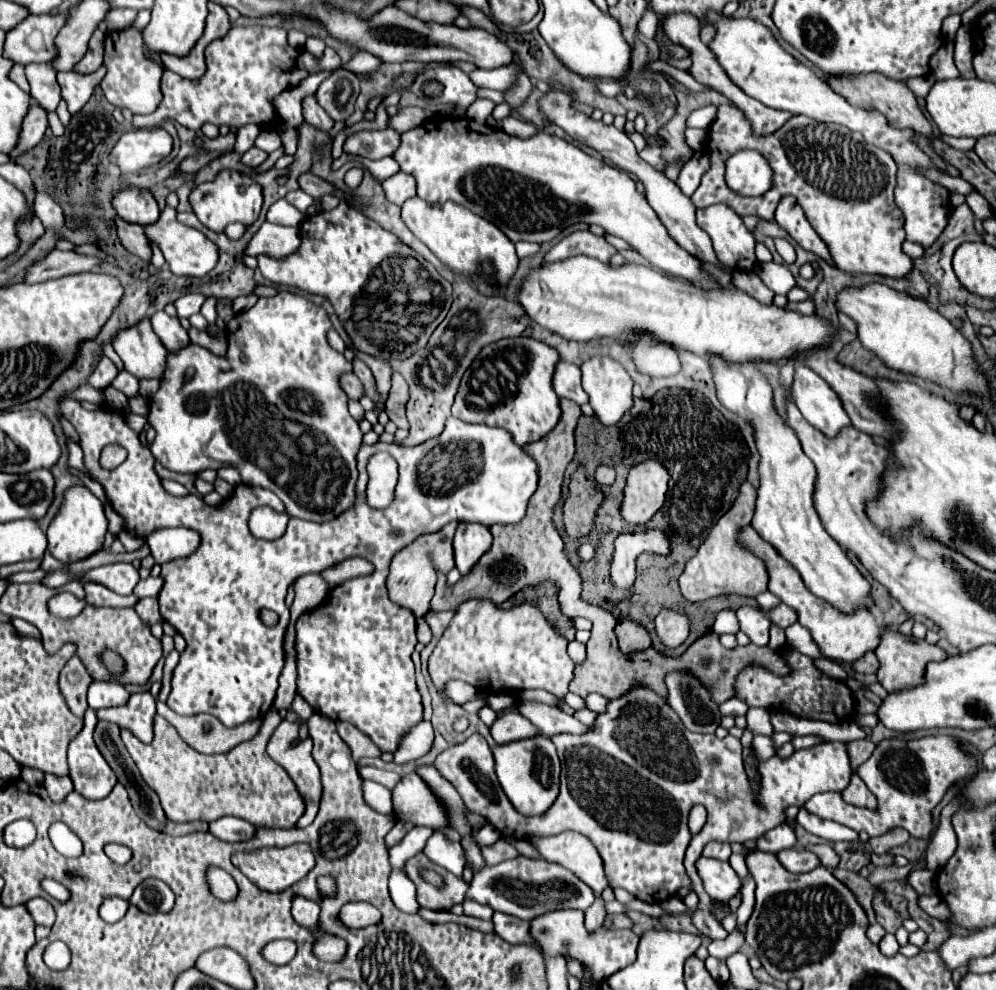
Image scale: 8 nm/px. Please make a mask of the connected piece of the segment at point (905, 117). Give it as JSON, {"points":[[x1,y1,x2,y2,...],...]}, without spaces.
{"points":[[870,72,868,76,846,76,846,78,844,76,826,76,826,82,830,84,830,88,834,92,842,94,850,104,856,104,862,108,876,108,896,128,912,128,914,132,926,134,926,136,932,134,930,122,920,112,914,92,906,84,900,84,898,80,888,80,888,76,880,76,880,72]]}

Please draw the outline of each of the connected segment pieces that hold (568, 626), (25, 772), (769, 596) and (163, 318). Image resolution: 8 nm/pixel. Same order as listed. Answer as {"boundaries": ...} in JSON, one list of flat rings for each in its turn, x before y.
{"boundaries":[[[536,588,524,590,522,596,524,596,524,600,528,600,528,602,534,604,536,608,540,608,540,612,544,614,544,618,546,618,562,636,566,636,566,640,574,640,574,632,576,632,576,630,574,630,570,618,566,618,566,616,560,612,560,606,558,606,558,602,556,602,554,596,546,598,546,596,538,594]],[[22,768,22,774,20,774,20,778,22,778,24,782,28,782,30,786,42,784,42,776,44,776,44,772,40,772,40,770,36,770,36,768]],[[768,590,766,592,763,592,756,596,756,602,764,608,764,610,769,610,770,608,773,608,776,606,776,604,780,604,780,600,774,596,771,592]],[[160,310,150,320,152,320,154,332,158,334,158,338,162,340,162,344,168,350,178,350,178,348,190,344,188,332,186,332,186,328,182,328,182,324,180,324,178,318,172,318,164,310]]]}

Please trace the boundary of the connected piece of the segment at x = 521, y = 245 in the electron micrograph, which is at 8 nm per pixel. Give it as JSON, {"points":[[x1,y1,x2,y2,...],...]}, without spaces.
{"points":[[516,242,516,254,518,258,528,258,540,252,540,244,532,244,532,242]]}

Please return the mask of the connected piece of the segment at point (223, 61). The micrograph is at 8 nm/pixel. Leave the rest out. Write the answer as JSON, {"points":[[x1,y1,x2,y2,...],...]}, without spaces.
{"points":[[234,26,228,36,208,44,206,48,208,72,200,80,184,80,174,72,164,70,162,76,162,92,164,98,156,112,148,116,134,116,134,128,160,126,164,120,172,118,178,124,198,130,204,122,212,122,216,126,276,126,280,124,278,112,274,108,274,98,284,90,298,86,310,74,322,70,340,68,340,56,336,50,326,48,320,58,312,56,304,48,294,48,288,44,286,28,270,28,270,26]]}

